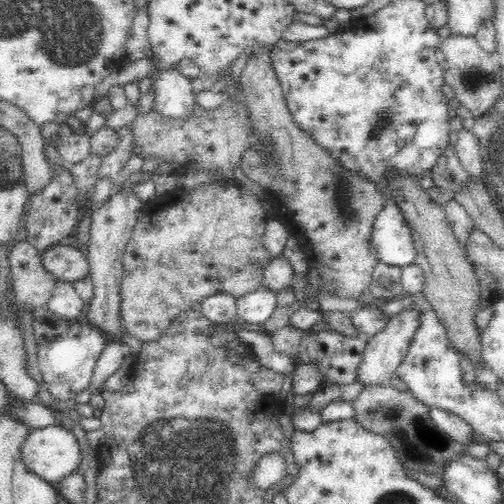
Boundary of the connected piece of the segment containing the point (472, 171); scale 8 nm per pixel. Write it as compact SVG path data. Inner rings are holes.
M460 129L453 135L453 147L460 164L470 177L482 177L483 166L480 159L478 139L471 130Z

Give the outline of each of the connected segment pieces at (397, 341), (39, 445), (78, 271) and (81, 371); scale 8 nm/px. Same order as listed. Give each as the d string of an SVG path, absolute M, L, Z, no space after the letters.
M407 311L398 316L393 315L388 326L380 334L370 337L360 362L356 364L356 376L352 381L358 382L363 388L391 384L390 381L396 377L396 370L405 358L412 336L419 326L419 314L419 312Z
M59 424L48 428L32 429L32 434L28 434L21 453L24 464L49 483L61 481L72 472L78 472L82 460L78 440Z
M77 244L54 245L40 251L40 264L62 282L73 282L89 275L88 259L77 249Z
M83 321L69 324L69 328L48 346L38 346L38 367L51 396L58 401L67 401L88 389L94 378L96 362L109 341L98 327Z

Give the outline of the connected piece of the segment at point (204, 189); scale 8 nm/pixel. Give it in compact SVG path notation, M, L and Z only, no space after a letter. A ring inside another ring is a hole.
M215 181L190 190L177 186L166 196L155 195L145 202L121 258L119 312L123 329L142 342L156 341L180 314L207 297L223 293L238 299L262 287L263 268L273 257L263 245L270 215L250 189Z

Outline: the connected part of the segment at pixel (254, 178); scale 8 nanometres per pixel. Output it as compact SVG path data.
M262 47L257 48L257 53L247 60L247 65L244 67L241 77L239 78L239 86L242 93L243 103L246 106L253 127L253 134L248 147L248 152L244 152L240 156L240 166L245 176L254 184L260 186L266 198L273 204L274 211L272 214L282 221L286 226L290 227L291 236L298 240L298 246L301 248L307 259L307 274L305 276L307 282L326 296L335 296L336 298L344 297L358 301L361 307L368 307L375 303L373 295L370 292L370 283L372 280L372 272L379 258L376 249L371 244L372 225L375 221L376 215L384 208L386 201L389 201L388 196L385 195L379 186L372 182L369 178L363 176L355 170L348 170L337 158L334 158L328 150L320 146L309 134L306 134L294 121L291 112L288 110L286 101L284 99L280 83L276 79L276 73L272 69L272 61L270 61L270 50L262 51Z

